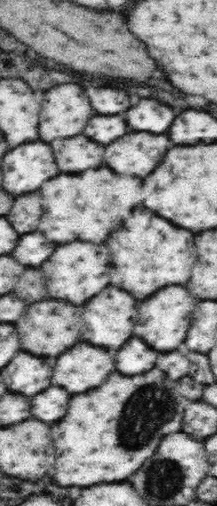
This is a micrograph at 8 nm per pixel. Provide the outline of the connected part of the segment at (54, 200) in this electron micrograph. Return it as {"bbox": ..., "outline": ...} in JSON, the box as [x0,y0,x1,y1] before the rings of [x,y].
{"bbox":[39,169,143,243],"outline":[[[87,169],[77,175],[57,175],[41,185],[41,201],[45,213],[39,223],[39,231],[53,243],[93,241],[103,243],[111,231],[119,227],[121,211],[133,209],[143,199],[141,179],[117,175],[111,169]]]}

